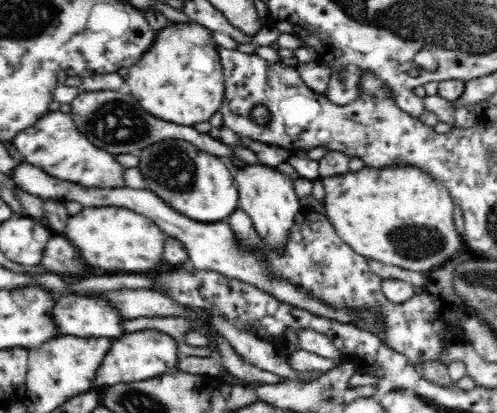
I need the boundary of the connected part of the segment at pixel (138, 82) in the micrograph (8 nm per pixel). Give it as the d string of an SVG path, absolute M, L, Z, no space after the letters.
M170 22L156 35L155 43L143 53L141 59L123 72L125 89L135 97L141 107L158 119L186 127L194 127L198 123L209 121L221 109L225 95L223 64L215 50L211 30L196 22L190 24Z

